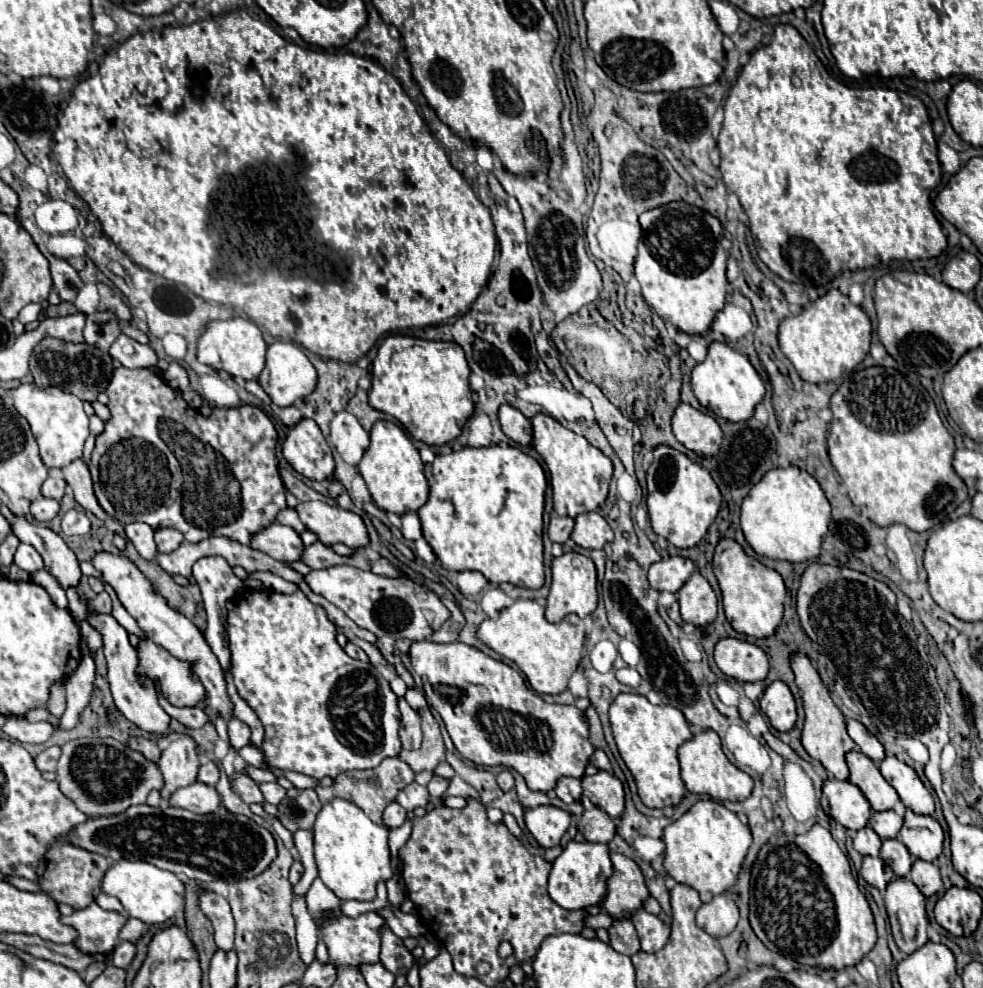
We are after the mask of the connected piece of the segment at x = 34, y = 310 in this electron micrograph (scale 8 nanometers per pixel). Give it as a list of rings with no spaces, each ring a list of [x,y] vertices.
[[[30,303],[20,311],[17,319],[25,325],[37,320],[41,311],[42,307],[40,304]]]

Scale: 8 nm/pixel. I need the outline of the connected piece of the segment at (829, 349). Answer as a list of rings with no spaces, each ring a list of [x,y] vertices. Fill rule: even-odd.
[[[830,286],[808,288],[808,296],[814,301],[810,308],[802,310],[798,316],[784,318],[778,328],[780,350],[792,362],[800,378],[812,384],[842,378],[842,374],[854,370],[870,350],[872,338],[870,318],[860,306],[850,304],[848,296],[829,288]]]

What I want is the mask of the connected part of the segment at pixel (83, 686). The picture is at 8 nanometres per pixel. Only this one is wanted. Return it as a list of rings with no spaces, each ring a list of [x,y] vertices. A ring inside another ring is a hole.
[[[84,656],[78,670],[66,680],[66,709],[60,718],[60,730],[70,730],[78,724],[82,710],[90,704],[94,676],[96,676],[94,658]]]

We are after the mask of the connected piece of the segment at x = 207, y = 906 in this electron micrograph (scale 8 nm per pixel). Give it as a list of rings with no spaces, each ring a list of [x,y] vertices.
[[[202,892],[200,908],[212,920],[216,946],[226,952],[234,950],[234,918],[228,902],[214,892]]]

